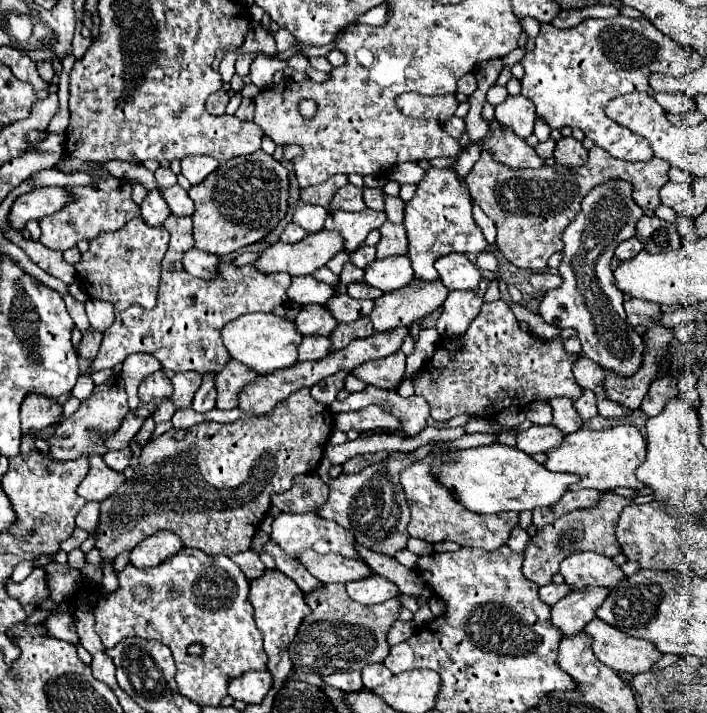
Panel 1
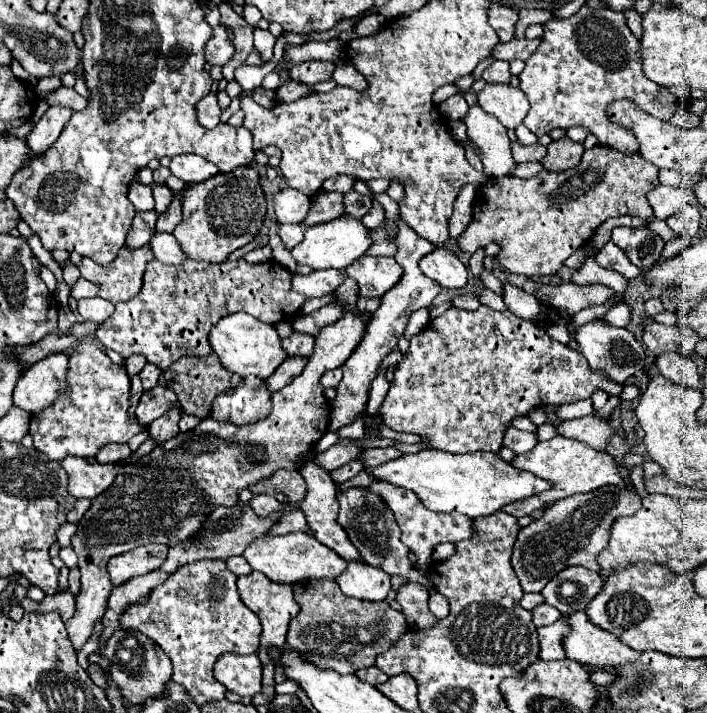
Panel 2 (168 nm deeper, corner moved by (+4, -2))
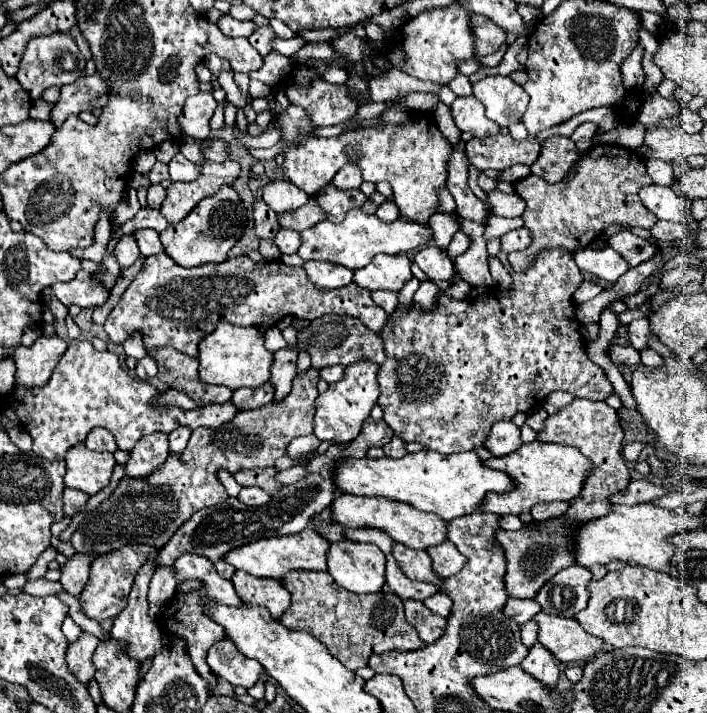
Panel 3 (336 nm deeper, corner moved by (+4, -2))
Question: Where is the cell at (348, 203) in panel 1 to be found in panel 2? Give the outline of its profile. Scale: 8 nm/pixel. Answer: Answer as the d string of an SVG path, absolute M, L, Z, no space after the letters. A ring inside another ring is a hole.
M320 190L312 196L312 208L308 210L308 216L302 226L314 226L322 222L330 222L334 218L340 218L344 212L344 196L340 192L326 192Z

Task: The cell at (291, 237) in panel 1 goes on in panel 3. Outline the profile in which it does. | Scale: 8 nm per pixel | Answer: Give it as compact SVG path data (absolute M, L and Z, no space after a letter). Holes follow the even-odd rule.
M282 228L276 238L274 238L276 246L280 248L282 254L294 254L298 252L300 248L300 234L296 230L288 230L288 228Z

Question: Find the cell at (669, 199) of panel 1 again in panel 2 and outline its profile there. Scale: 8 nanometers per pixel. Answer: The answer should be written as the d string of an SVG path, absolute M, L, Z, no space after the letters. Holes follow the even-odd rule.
M656 186L648 192L648 202L654 210L656 220L666 220L680 208L684 208L690 202L690 194L684 188L674 186Z

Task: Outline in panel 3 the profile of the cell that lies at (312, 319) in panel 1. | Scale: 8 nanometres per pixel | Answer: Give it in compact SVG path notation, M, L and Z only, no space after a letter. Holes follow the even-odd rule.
M282 348L274 352L274 364L272 364L272 384L276 384L276 396L274 400L282 400L290 392L292 378L296 376L296 360L298 352L292 348Z

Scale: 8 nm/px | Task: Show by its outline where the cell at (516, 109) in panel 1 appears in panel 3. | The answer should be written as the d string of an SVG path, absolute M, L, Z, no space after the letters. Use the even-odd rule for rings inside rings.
M490 76L478 80L474 84L474 96L486 106L486 116L498 126L520 122L530 100L526 90L508 76Z

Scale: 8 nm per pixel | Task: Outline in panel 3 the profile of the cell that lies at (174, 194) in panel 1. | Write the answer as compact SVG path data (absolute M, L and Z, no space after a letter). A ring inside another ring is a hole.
M158 184L158 186L150 186L148 188L148 206L150 208L160 208L160 204L166 198L166 190Z

